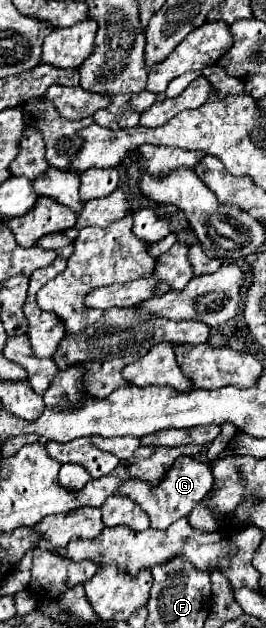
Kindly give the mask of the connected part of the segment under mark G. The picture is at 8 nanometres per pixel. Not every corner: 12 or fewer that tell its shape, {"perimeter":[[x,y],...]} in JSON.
{"perimeter":[[177,457],[159,483],[127,479],[153,529],[187,517],[211,491],[209,463]]}

